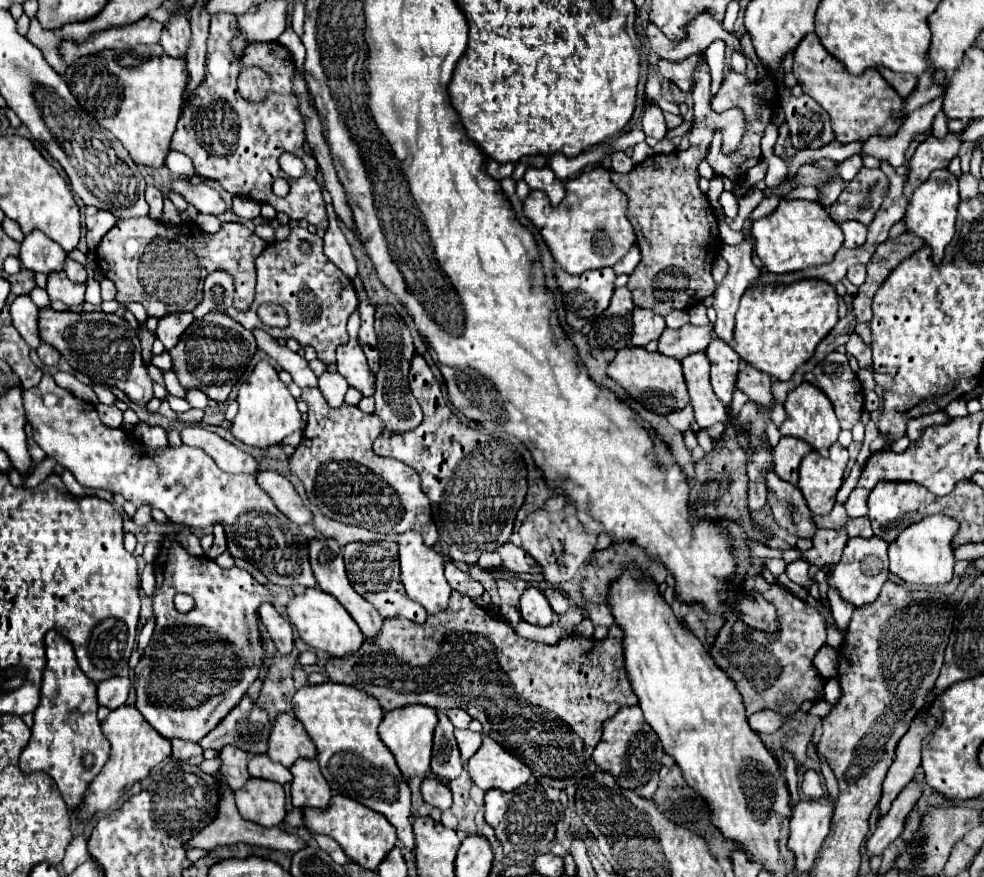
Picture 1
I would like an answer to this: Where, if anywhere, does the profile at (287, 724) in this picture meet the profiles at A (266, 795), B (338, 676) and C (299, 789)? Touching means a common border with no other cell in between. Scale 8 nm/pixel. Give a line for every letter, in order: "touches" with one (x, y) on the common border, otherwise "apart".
A: apart
B: apart
C: touches (302, 758)

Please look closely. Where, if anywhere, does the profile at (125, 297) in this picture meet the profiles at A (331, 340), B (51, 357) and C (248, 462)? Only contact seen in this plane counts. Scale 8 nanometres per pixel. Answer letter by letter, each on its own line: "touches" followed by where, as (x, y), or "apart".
A: touches (256, 281)
B: apart
C: apart

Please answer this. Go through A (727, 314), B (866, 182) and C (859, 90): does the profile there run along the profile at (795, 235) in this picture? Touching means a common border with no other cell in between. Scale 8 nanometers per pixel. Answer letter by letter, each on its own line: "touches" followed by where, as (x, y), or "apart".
A: touches (753, 240)
B: touches (831, 218)
C: apart

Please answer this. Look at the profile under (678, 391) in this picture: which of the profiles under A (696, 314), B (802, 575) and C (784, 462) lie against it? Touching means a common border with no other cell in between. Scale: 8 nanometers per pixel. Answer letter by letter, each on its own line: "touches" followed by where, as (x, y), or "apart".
A: apart
B: apart
C: apart

